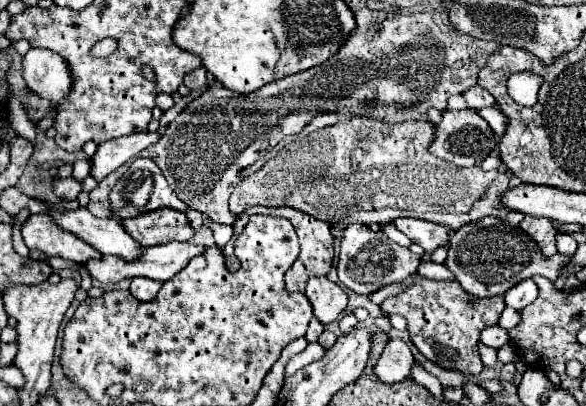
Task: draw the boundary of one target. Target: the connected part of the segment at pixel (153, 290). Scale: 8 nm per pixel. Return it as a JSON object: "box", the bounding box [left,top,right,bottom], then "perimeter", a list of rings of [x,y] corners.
{"box":[130,277,162,301],"perimeter":[[[132,277],[130,279],[130,293],[138,301],[152,301],[162,287],[162,281],[154,281],[148,277]]]}

